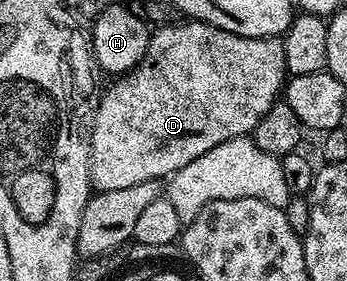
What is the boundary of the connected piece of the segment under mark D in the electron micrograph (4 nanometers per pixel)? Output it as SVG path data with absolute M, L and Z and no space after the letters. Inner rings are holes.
M181 20L178 26L165 26L162 30L154 29L149 36L147 52L143 60L134 70L122 74L109 91L102 93L97 99L97 109L93 111L93 124L89 131L91 144L91 160L89 161L89 180L98 191L115 188L131 188L131 184L143 184L147 180L165 180L193 160L211 151L216 145L235 137L252 135L253 129L263 120L263 116L271 109L273 103L282 97L283 87L287 81L285 69L285 44L280 37L276 38L244 38L235 36L235 32L227 32L223 28L215 28L206 22Z

